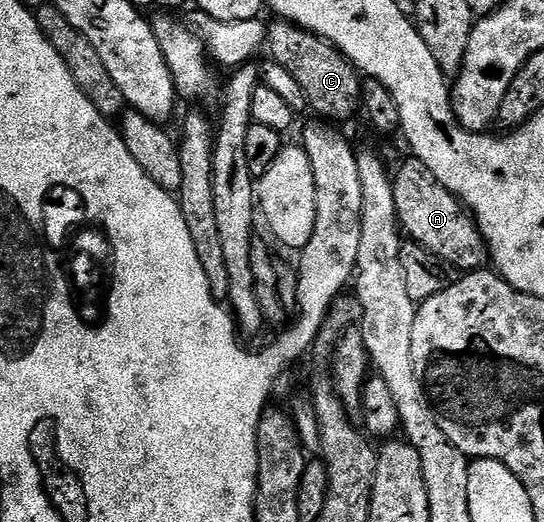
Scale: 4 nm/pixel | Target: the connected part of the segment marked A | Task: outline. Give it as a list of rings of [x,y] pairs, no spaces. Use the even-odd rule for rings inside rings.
[[[409,155],[392,174],[393,194],[395,195],[395,211],[397,224],[404,236],[414,245],[421,245],[431,255],[439,255],[448,265],[457,271],[477,271],[484,261],[490,260],[489,248],[485,245],[477,223],[468,209],[457,200],[457,197],[431,171],[427,171],[427,163],[423,159]]]

